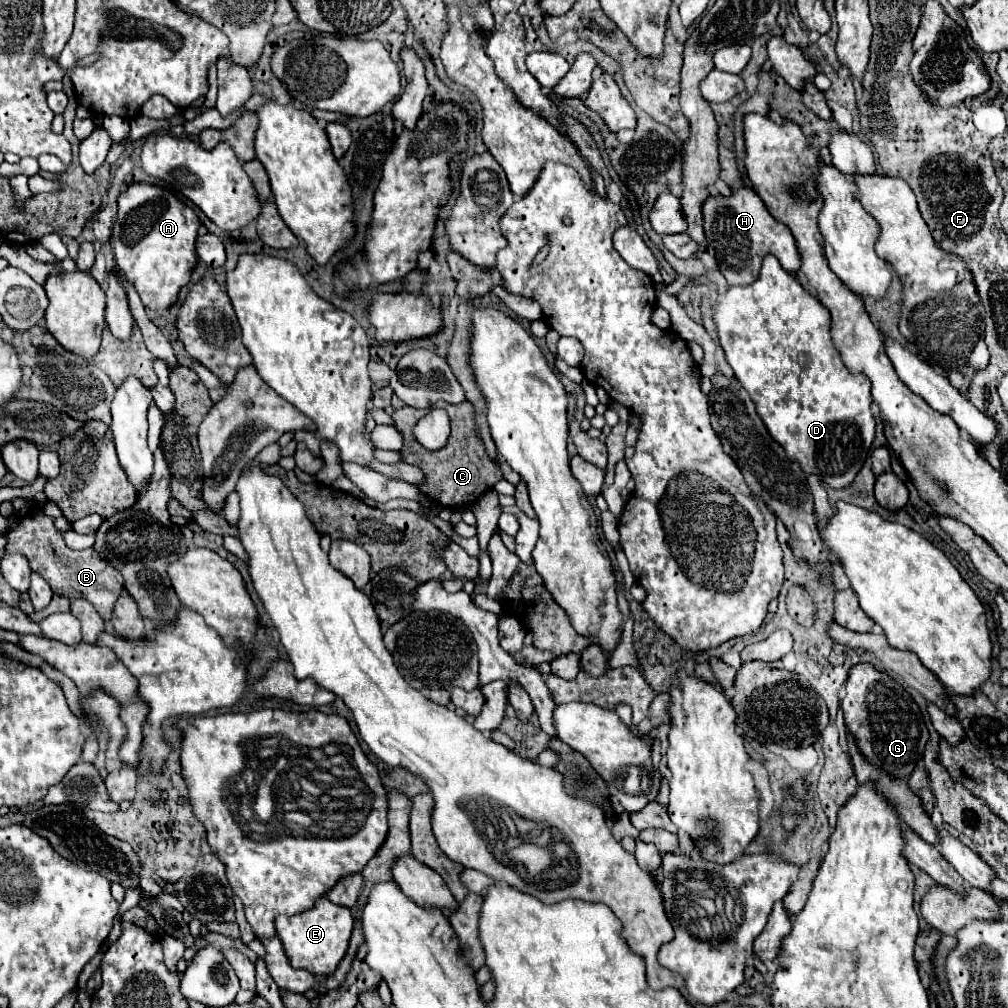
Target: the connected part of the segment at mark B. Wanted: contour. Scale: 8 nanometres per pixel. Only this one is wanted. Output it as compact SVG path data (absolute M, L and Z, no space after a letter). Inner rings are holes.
M37 503L31 505L27 515L19 517L17 525L13 529L9 529L5 537L7 537L5 551L25 555L29 559L29 567L35 573L39 573L43 579L47 579L53 593L63 595L71 601L73 599L87 599L105 621L111 619L117 599L125 593L123 575L115 567L105 563L97 555L95 549L77 549L77 551L69 549L65 545L63 531L59 531L55 527L55 519L47 517ZM51 561L53 561L53 567L51 567Z

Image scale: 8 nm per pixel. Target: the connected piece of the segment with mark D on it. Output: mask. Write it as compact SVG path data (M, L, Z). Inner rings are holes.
M767 255L759 279L753 285L729 287L717 297L713 319L727 363L743 389L751 395L757 415L763 419L769 435L785 449L791 461L797 461L803 467L805 473L819 475L823 483L835 489L849 487L867 459L875 435L875 419L869 409L871 395L867 379L863 379L863 375L851 375L839 359L839 351L833 347L829 335L831 315L827 307L809 295L773 255Z

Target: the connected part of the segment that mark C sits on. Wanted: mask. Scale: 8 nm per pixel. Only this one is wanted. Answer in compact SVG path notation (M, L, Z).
M463 401L459 405L445 405L445 411L449 413L449 419L451 419L451 435L449 435L447 445L439 451L425 449L413 435L413 427L427 411L413 409L413 407L401 407L391 415L391 419L397 431L401 431L403 435L403 449L399 451L399 455L403 457L405 463L419 467L425 475L423 483L419 483L417 489L435 505L449 507L449 509L461 509L461 507L469 507L477 503L487 489L491 489L499 479L503 479L503 475L501 475L501 469L485 455L485 447L479 435L475 433L471 403Z

